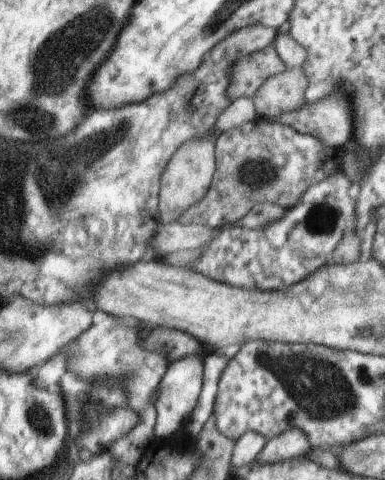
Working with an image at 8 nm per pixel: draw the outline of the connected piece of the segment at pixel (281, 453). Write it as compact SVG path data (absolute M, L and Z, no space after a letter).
M288 429L270 439L256 461L259 463L282 462L289 458L308 455L310 448L310 441L304 432L300 429Z

